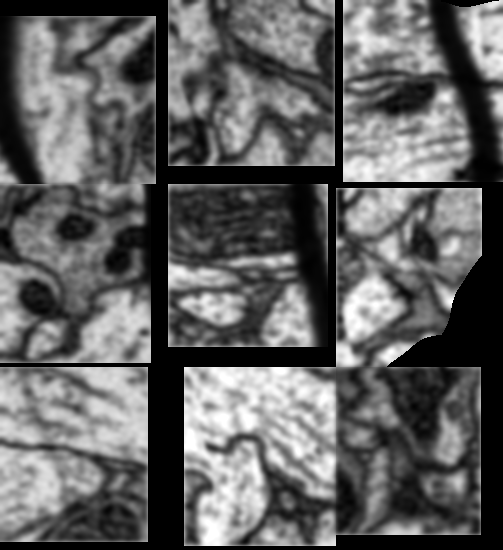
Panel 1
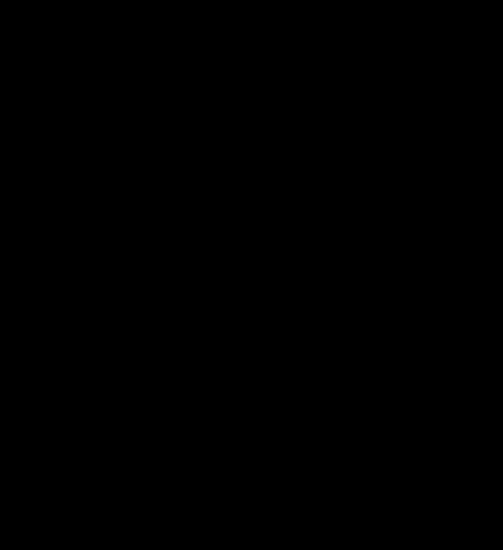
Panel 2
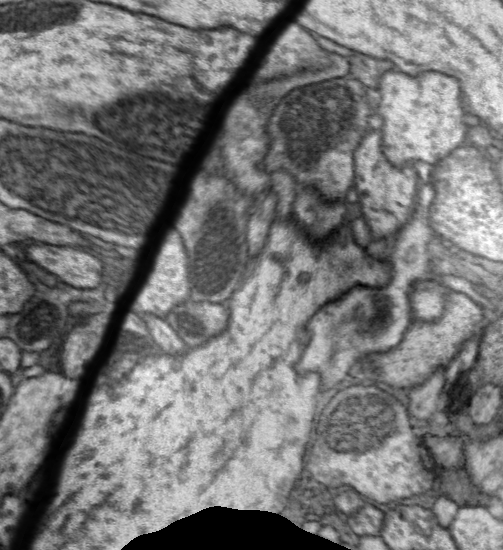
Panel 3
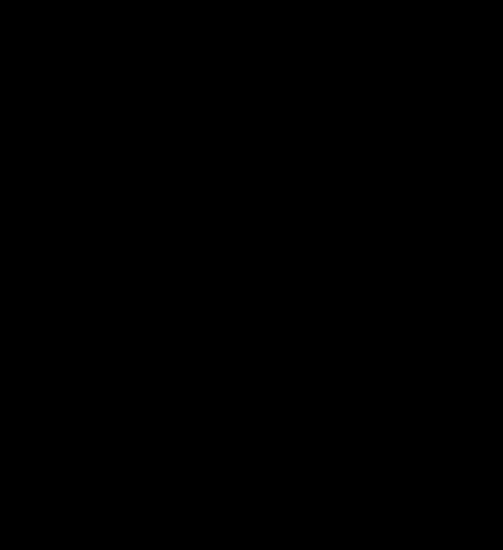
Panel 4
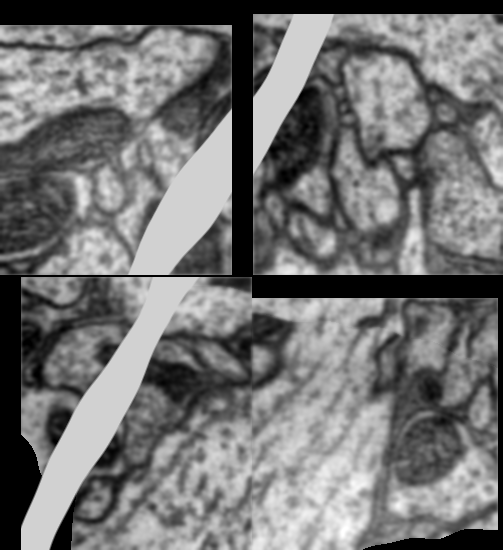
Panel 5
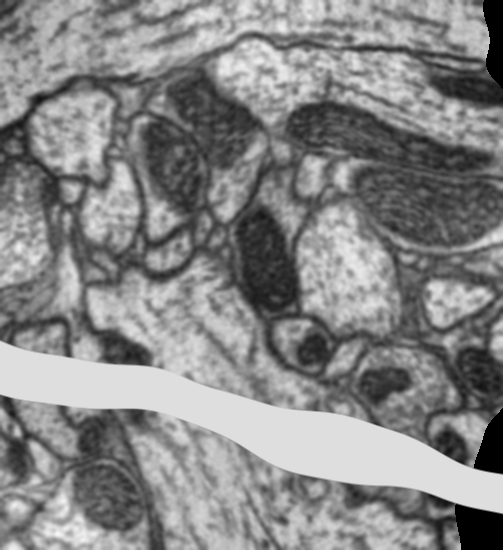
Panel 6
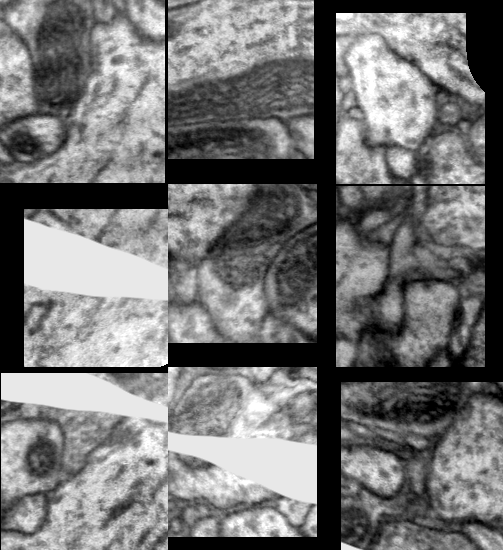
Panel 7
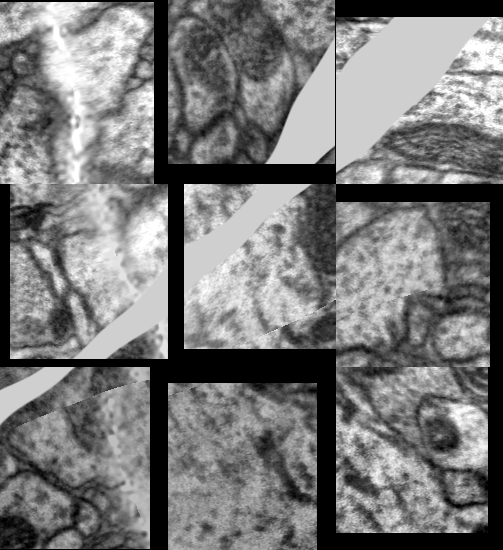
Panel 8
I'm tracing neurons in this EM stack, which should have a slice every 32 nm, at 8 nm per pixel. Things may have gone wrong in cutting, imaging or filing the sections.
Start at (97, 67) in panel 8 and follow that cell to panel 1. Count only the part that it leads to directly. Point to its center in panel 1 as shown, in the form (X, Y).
(231, 491)

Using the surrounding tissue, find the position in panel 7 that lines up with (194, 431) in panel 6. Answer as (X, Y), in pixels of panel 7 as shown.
(130, 163)

